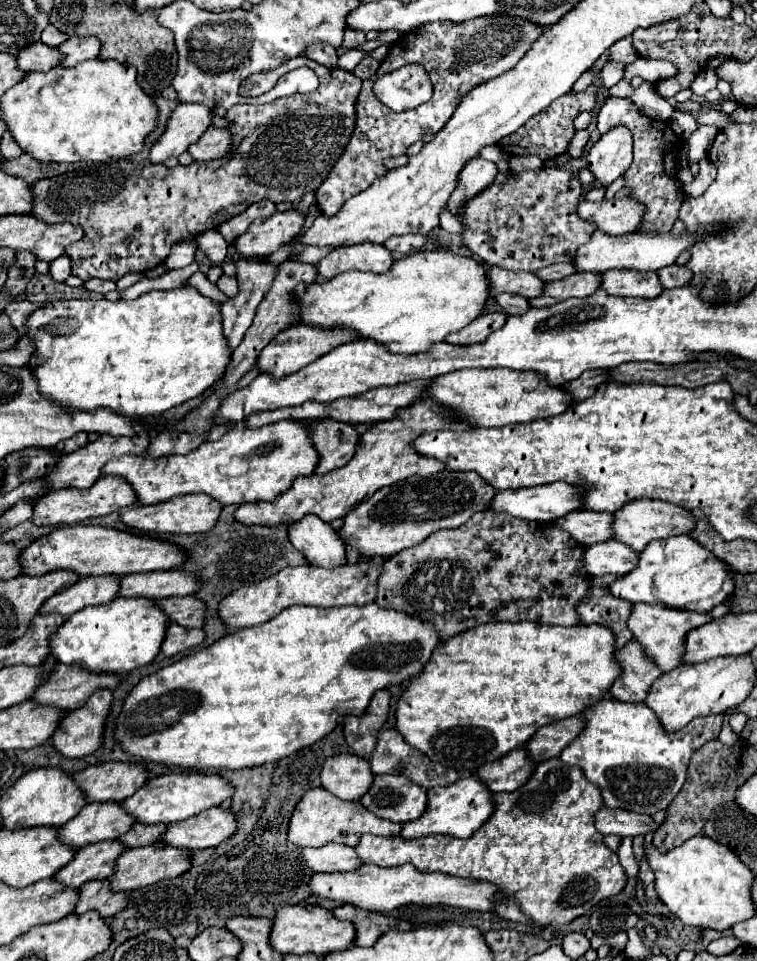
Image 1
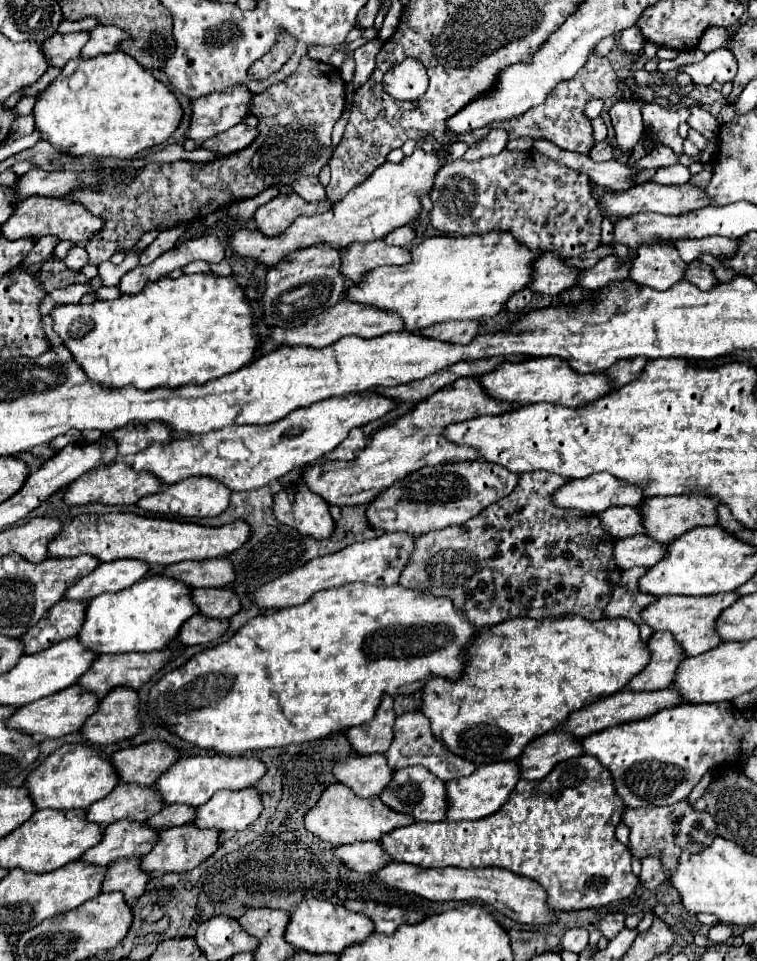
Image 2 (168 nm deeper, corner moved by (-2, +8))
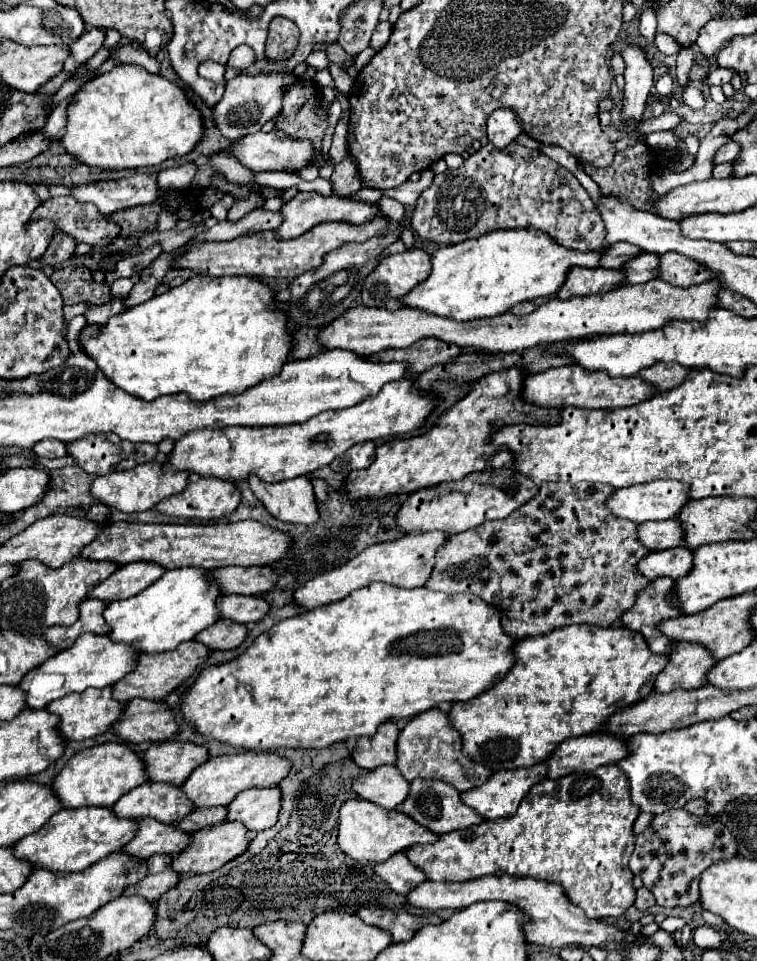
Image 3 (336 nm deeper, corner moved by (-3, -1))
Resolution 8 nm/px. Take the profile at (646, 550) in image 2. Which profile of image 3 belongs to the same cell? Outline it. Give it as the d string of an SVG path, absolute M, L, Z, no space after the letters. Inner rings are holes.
M676 547L666 551L654 551L644 557L640 561L640 573L648 579L670 577L676 581L682 575L688 575L692 565L692 551L688 547Z

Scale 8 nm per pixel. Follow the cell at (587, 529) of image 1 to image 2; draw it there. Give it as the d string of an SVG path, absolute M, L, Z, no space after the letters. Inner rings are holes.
M613 506L613 510L603 510L597 514L601 520L601 528L615 538L627 538L635 534L643 534L639 510L631 506Z

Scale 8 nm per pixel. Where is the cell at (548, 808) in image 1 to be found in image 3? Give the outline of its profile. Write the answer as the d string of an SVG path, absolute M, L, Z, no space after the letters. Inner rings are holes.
M604 765L586 773L570 773L562 779L544 779L522 799L516 815L440 835L436 843L416 845L408 849L406 855L426 873L430 881L470 881L484 875L514 875L558 881L570 901L582 907L588 917L618 917L626 913L636 899L636 889L632 885L634 875L628 867L628 859L634 851L636 837L632 827L638 815L640 811L630 799L630 781L626 775L620 777L618 765Z

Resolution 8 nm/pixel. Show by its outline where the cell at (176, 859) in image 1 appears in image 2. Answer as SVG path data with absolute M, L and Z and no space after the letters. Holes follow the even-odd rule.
M183 824L177 828L169 828L165 832L159 832L159 842L153 846L153 850L141 858L141 870L147 874L165 874L165 872L187 872L193 870L197 864L201 864L205 858L209 858L219 842L217 830L197 830L193 824Z

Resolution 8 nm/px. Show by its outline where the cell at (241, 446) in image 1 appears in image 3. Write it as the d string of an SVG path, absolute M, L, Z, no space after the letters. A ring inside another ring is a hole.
M408 377L398 383L386 383L386 387L382 387L374 399L366 399L366 403L358 403L346 411L324 411L306 423L290 427L208 427L192 431L174 443L166 471L186 471L226 481L248 479L250 473L270 483L294 479L330 465L356 443L420 429L436 405L438 399L414 391L414 381Z

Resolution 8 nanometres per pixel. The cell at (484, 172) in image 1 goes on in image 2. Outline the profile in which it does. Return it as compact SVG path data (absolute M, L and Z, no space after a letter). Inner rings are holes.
M491 130L483 140L469 146L463 160L471 162L471 160L481 160L485 156L495 156L505 148L505 144L507 144L507 132L505 130Z

